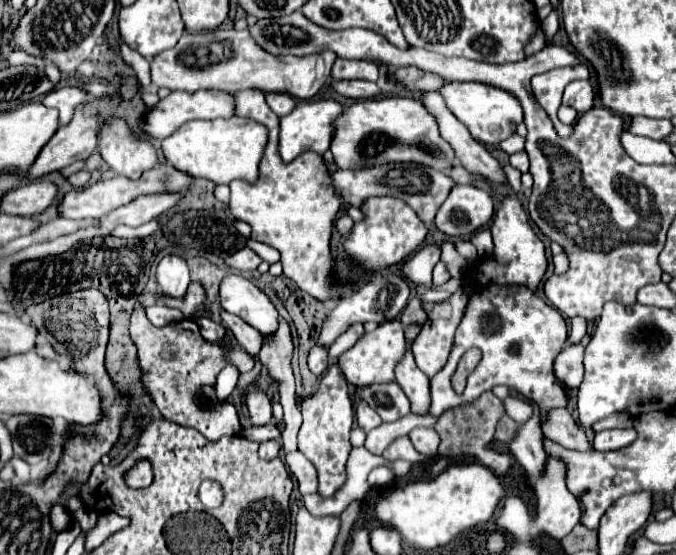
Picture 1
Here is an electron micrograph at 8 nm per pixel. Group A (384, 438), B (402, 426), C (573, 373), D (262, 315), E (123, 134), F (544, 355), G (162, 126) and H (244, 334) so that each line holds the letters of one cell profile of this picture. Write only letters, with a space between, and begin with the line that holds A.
A B
C
D
E
F
G
H

